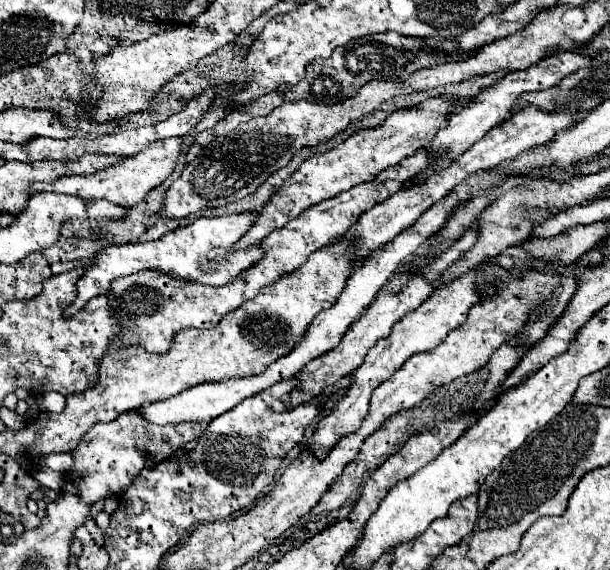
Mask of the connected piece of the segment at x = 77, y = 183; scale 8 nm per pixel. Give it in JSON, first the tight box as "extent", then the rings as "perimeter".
{"extent":[30,138,182,206],"perimeter":[[[166,138],[166,140],[158,140],[148,144],[142,152],[124,158],[122,162],[106,168],[106,170],[96,170],[88,176],[62,176],[50,184],[46,182],[32,182],[30,184],[30,192],[56,192],[56,194],[68,194],[68,196],[78,196],[84,200],[98,200],[98,198],[106,198],[112,204],[120,204],[120,206],[132,206],[136,202],[140,202],[152,188],[160,186],[174,170],[176,162],[178,162],[178,154],[180,154],[180,146],[182,146],[182,138]]]}

